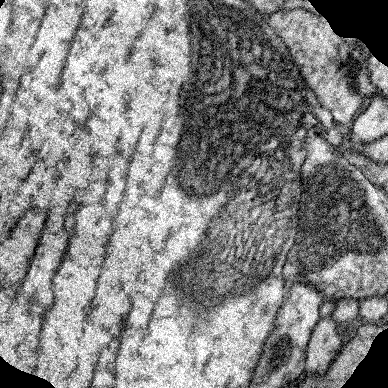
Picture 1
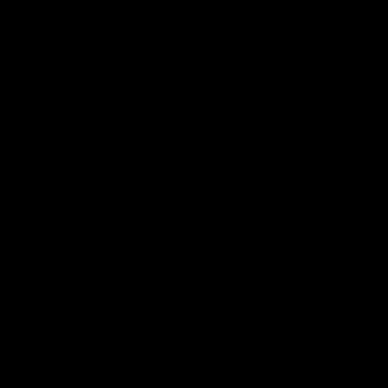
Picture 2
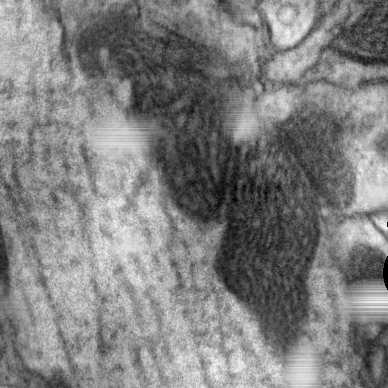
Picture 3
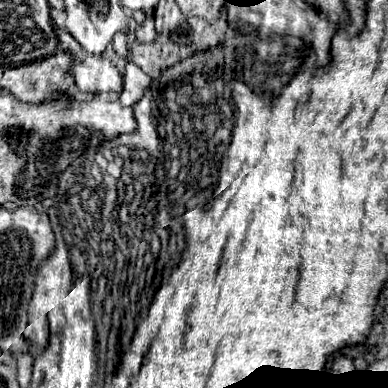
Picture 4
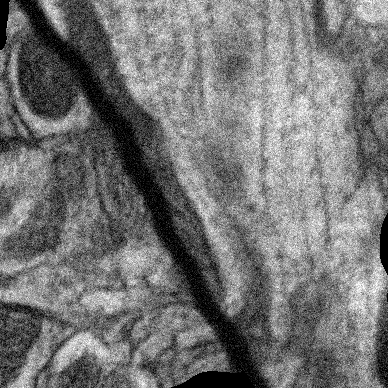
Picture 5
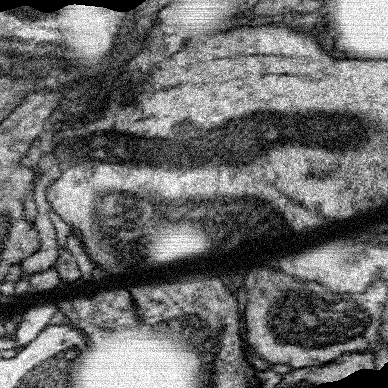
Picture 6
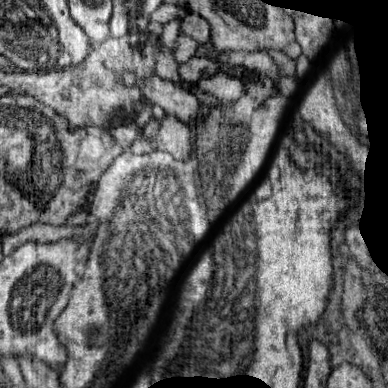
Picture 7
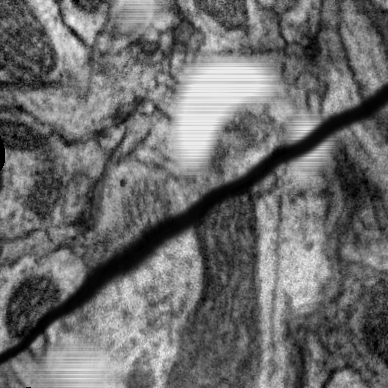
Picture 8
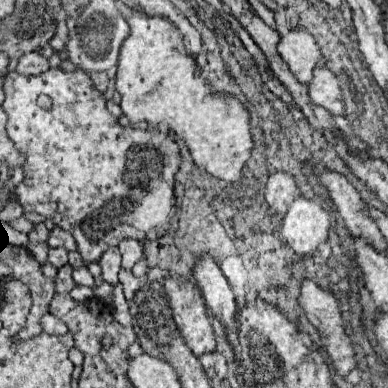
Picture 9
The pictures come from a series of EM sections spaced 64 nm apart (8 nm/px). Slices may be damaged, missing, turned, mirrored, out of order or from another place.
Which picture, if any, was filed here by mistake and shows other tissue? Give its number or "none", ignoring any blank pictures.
9

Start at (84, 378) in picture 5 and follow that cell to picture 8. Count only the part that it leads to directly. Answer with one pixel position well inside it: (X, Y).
(86, 1)

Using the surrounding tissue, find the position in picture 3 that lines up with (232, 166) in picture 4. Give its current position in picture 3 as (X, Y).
(146, 164)

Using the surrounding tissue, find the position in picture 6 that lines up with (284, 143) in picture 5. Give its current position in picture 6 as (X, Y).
(253, 83)

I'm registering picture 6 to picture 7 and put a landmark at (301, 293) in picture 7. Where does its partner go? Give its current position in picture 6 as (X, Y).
(284, 64)

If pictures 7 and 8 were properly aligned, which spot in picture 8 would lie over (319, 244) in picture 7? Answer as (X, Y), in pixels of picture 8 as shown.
(327, 249)

